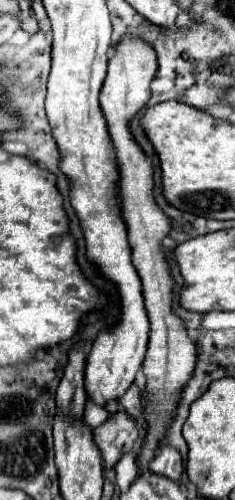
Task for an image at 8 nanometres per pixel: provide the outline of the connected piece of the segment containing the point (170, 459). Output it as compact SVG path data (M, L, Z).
M161 446L157 450L157 456L151 460L149 470L159 474L159 476L165 476L169 480L179 480L181 472L183 472L181 454L171 446Z

